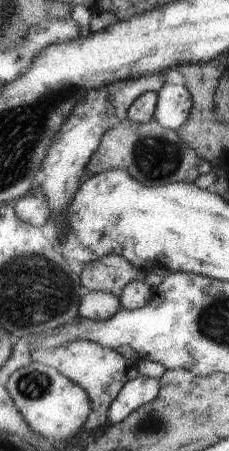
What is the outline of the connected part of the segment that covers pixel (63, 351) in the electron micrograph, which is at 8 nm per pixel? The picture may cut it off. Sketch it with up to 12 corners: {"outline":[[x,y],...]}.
{"outline":[[91,340],[30,352],[89,394],[81,432],[109,408],[139,374],[134,361]]}

